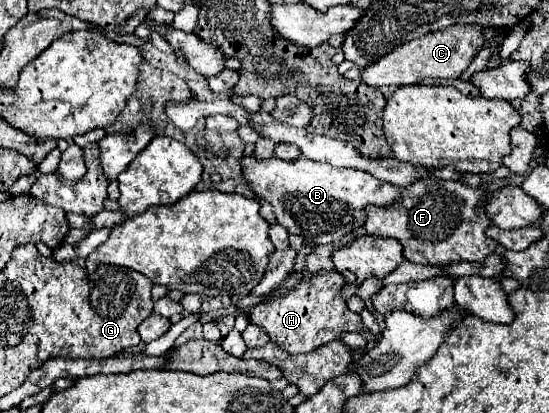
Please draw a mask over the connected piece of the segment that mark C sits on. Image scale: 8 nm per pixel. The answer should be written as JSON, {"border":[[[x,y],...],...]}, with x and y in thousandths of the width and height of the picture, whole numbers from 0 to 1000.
{"border":[[[872,61],[811,65],[800,80],[778,80],[774,90],[752,94],[752,99],[730,109],[727,119],[712,123],[698,143],[672,157],[661,172],[658,191],[679,211],[752,206],[774,186],[789,186],[789,191],[821,191],[825,186],[825,191],[832,191],[854,162],[854,153],[862,148],[862,138],[872,128],[876,114],[880,114],[880,65],[872,65]]]}

